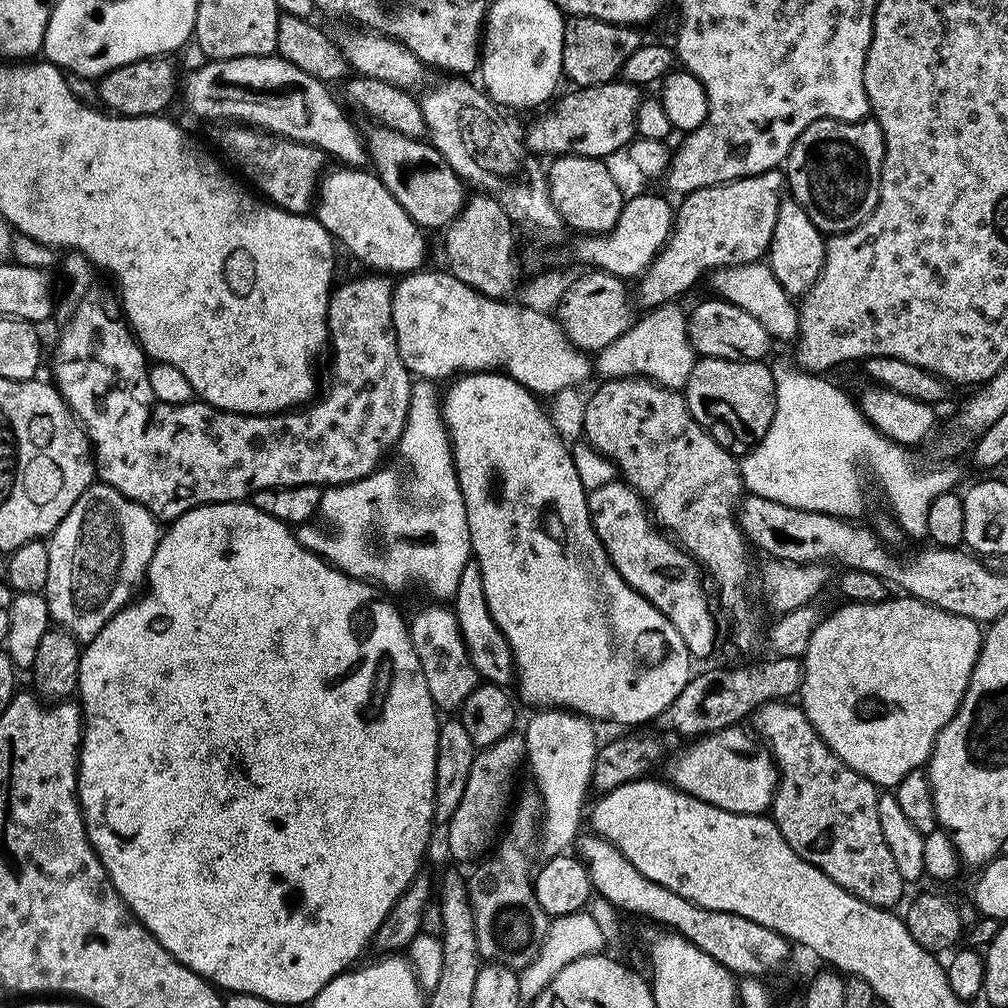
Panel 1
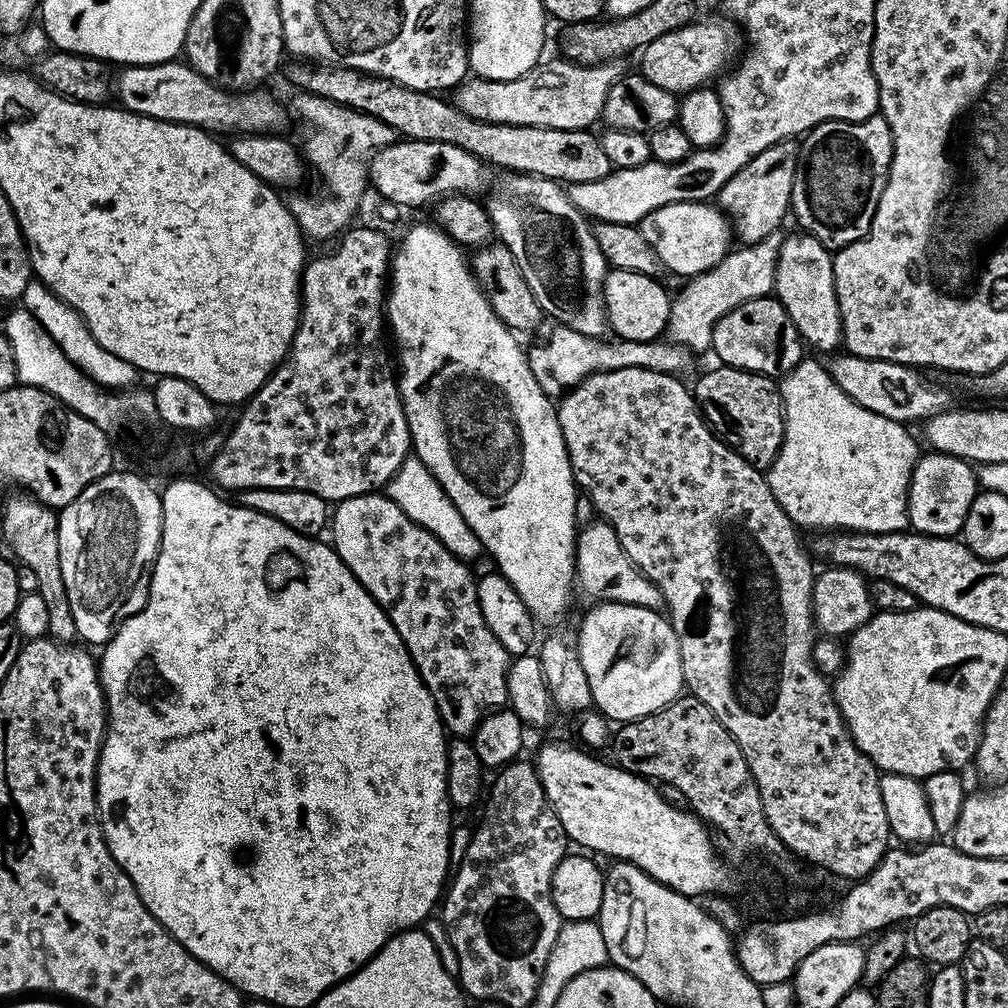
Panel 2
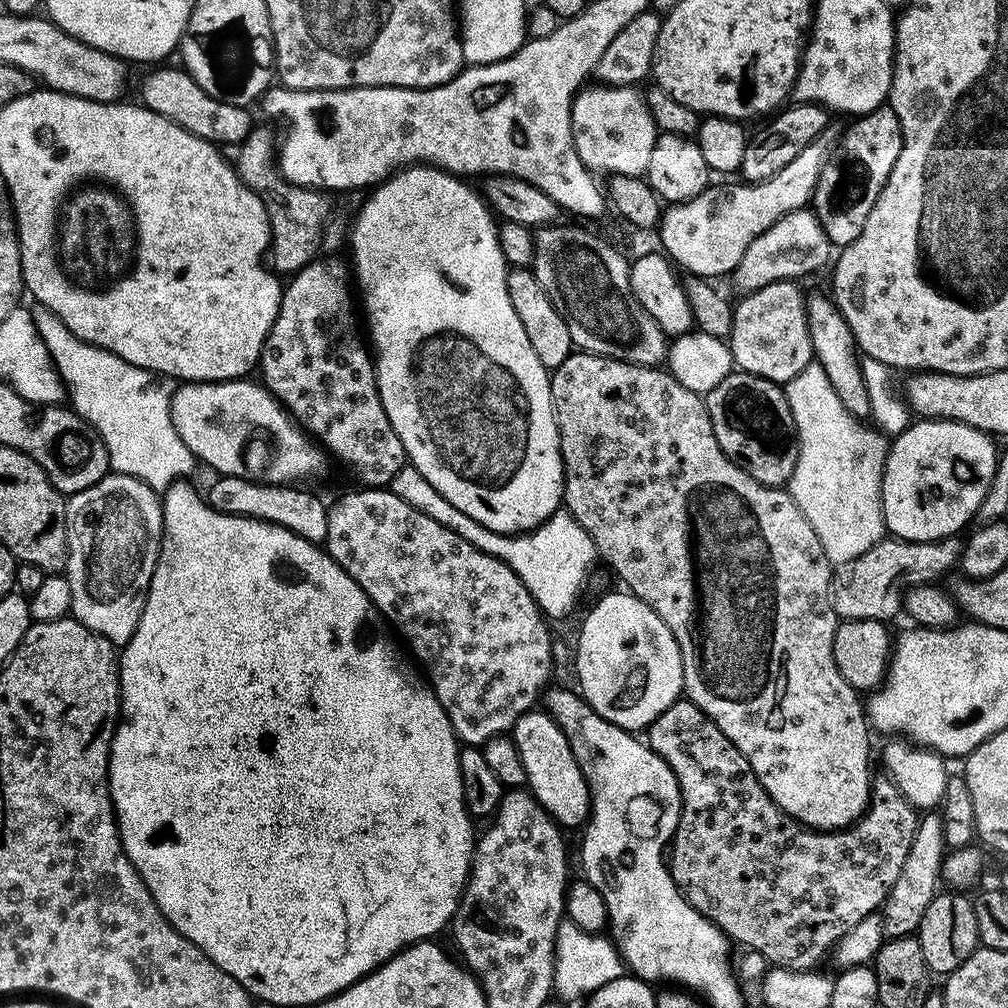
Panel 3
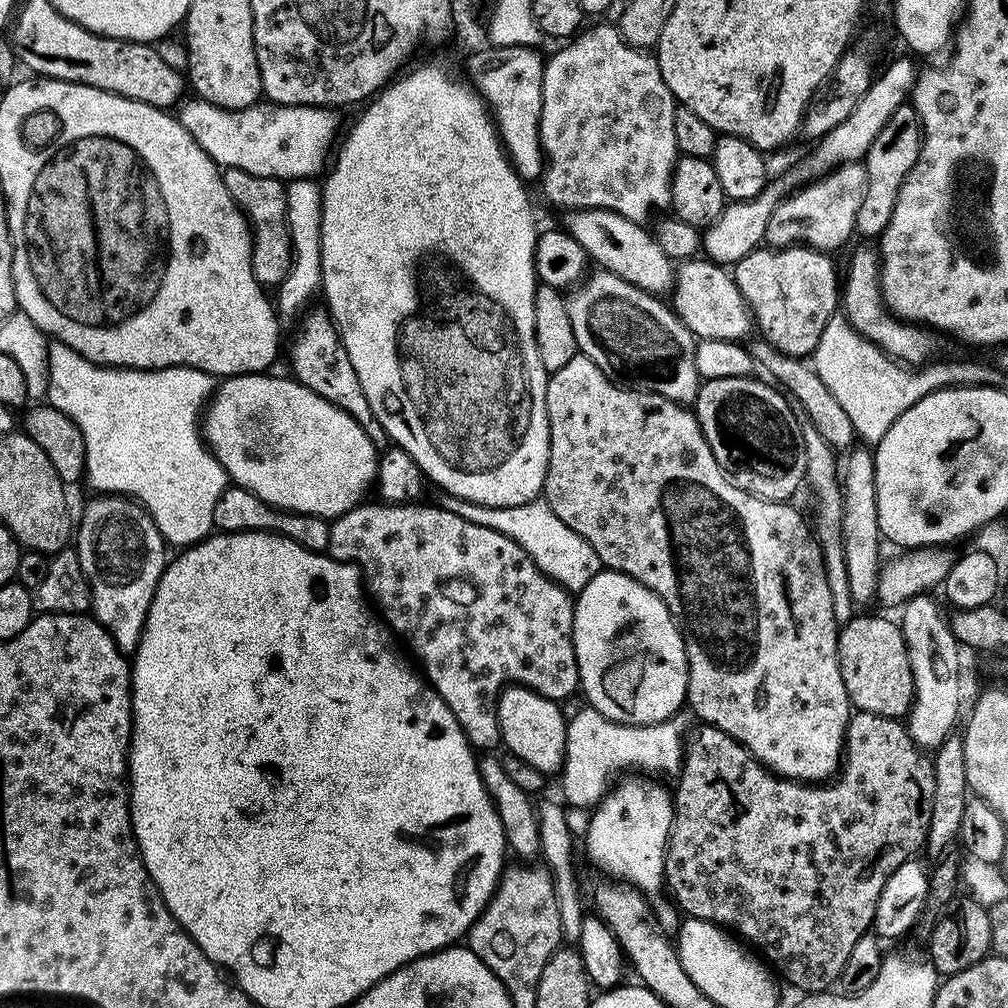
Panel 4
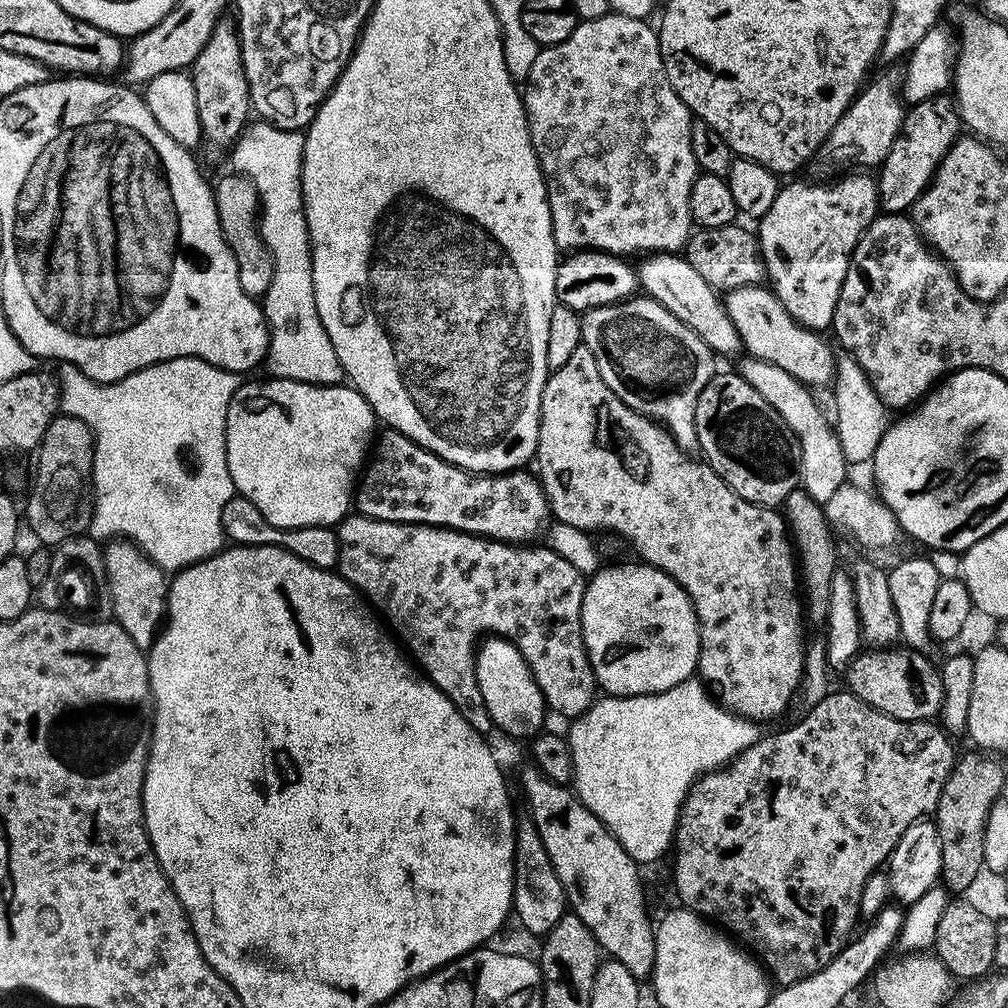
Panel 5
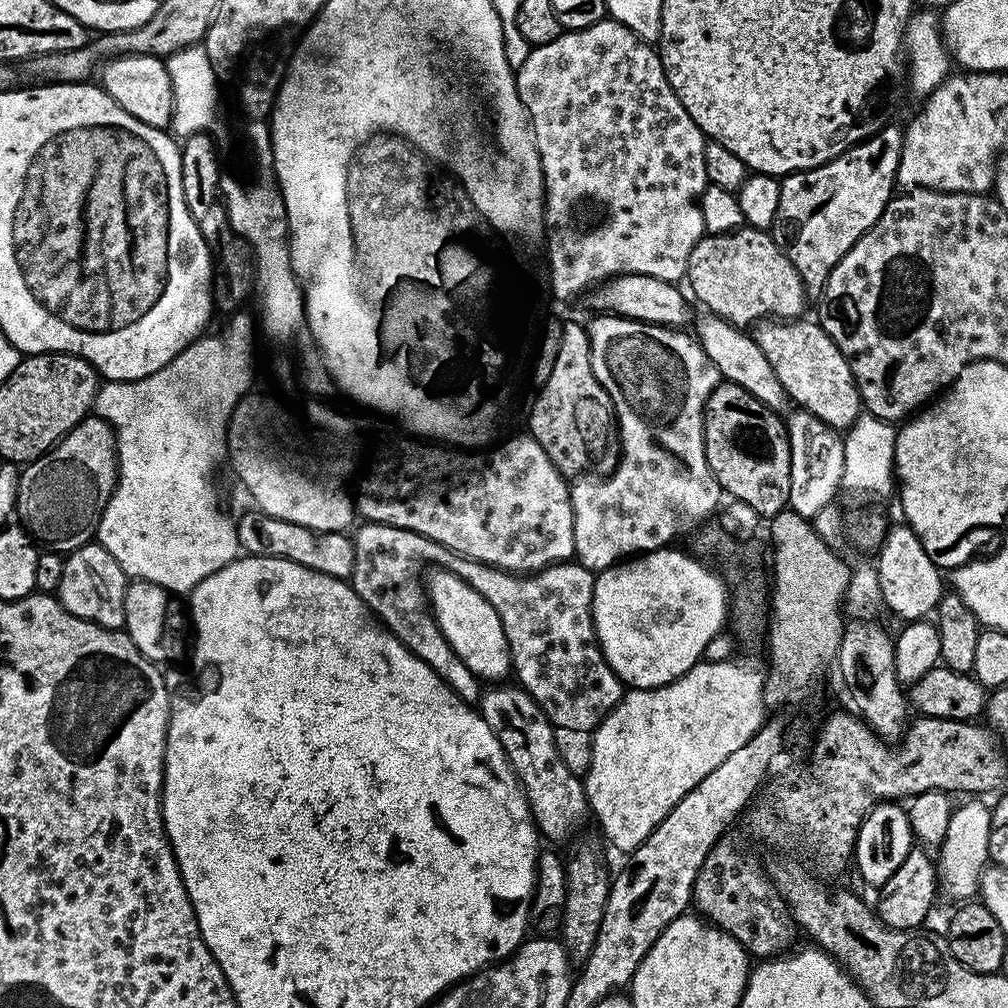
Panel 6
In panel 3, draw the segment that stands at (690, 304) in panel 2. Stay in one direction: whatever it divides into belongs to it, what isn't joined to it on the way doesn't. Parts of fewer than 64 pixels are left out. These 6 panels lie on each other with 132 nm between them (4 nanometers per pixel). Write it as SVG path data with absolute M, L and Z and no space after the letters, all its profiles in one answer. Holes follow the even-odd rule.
M801 210L783 216L770 230L758 234L750 246L746 246L746 254L742 262L738 262L734 279L737 293L747 294L762 286L770 286L770 282L783 280L799 281L800 276L808 276L816 272L833 255L834 245L828 239L826 230L820 225L815 211ZM832 252L832 253L831 253Z

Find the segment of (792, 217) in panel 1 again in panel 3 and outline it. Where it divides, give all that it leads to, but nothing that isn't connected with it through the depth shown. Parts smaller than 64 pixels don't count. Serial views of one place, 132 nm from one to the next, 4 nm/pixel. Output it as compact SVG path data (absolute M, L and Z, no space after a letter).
M816 292L807 297L808 325L810 326L810 338L812 339L812 355L815 363L826 370L826 378L830 378L830 386L834 386L834 394L842 401L842 406L856 420L867 421L872 414L870 406L870 394L866 390L864 375L860 369L862 363L861 353L856 347L856 341L852 339L850 326L844 321L844 315L836 310L831 295Z

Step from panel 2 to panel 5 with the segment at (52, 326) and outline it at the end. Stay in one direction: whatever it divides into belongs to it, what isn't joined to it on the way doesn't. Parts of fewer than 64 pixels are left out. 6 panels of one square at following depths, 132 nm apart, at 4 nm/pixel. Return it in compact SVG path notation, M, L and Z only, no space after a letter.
M187 356L186 358L170 358L166 362L158 362L157 364L151 364L146 366L142 370L138 370L134 374L130 374L126 378L122 378L118 382L113 384L100 384L96 380L92 380L84 372L77 370L72 364L61 363L60 368L60 380L58 376L58 387L60 389L60 406L59 411L63 413L64 416L73 416L78 418L92 431L92 490L94 493L94 503L92 506L92 521L87 530L87 535L91 536L93 540L97 542L107 542L113 538L123 538L126 540L131 540L132 543L140 547L142 551L148 555L151 560L159 568L165 570L179 570L182 568L188 568L191 564L196 564L199 560L206 559L207 556L213 556L216 552L221 551L225 547L226 537L224 531L222 530L222 506L226 506L226 502L230 502L230 498L234 495L234 489L232 487L232 479L230 478L230 466L226 462L226 414L228 413L228 407L230 402L234 398L236 391L240 389L242 380L239 375L235 372L227 372L225 368L219 368L214 366L210 362L205 360L199 360L196 356Z

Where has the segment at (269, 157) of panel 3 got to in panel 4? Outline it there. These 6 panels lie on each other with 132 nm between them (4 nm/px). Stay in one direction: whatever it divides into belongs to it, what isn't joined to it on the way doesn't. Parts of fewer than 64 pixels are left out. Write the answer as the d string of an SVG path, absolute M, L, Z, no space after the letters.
M225 168L222 175L226 190L230 190L230 198L234 198L252 230L254 278L265 289L275 289L284 281L292 265L288 238L288 194L285 185L274 178L262 178L237 168Z

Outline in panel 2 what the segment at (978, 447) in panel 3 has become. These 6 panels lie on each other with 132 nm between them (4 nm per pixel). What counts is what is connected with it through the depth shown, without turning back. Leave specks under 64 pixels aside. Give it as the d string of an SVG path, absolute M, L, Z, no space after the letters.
M935 450L929 453L929 456L928 453L921 455L912 471L908 487L908 523L915 531L923 535L952 538L964 527L964 519L978 491L978 476L969 461L959 460L957 456L947 456L944 452Z

